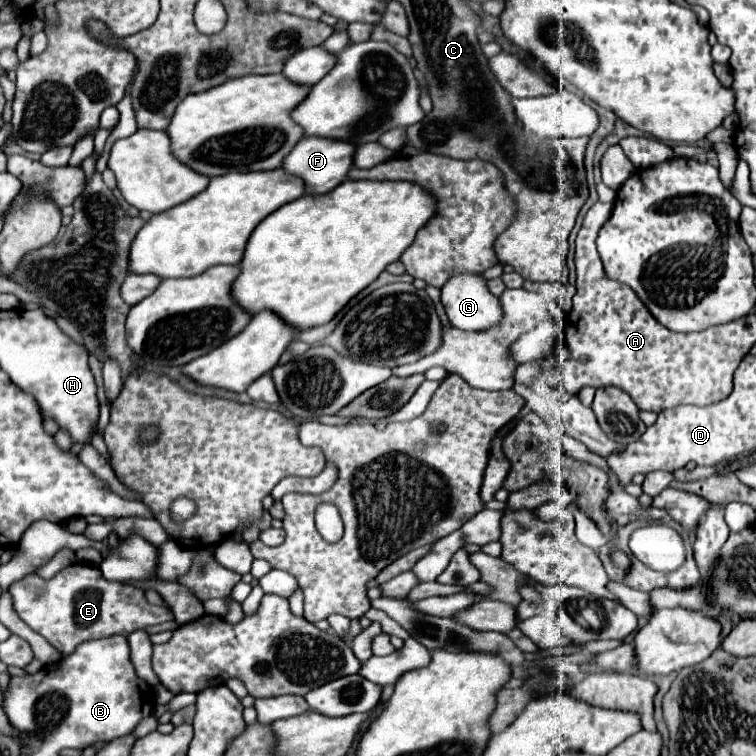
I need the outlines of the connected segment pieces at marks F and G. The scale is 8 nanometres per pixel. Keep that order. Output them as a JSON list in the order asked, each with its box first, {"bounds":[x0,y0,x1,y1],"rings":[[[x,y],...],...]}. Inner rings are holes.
[{"bounds":[282,136,354,194],"rings":[[[304,136],[284,158],[282,170],[288,172],[290,176],[300,178],[304,182],[306,194],[326,194],[342,180],[346,180],[346,174],[352,166],[352,154],[354,154],[354,146],[342,144],[342,140],[334,142],[334,140],[322,140],[318,136]]]},{"bounds":[440,272,502,330],"rings":[[[458,272],[456,276],[450,276],[450,280],[440,288],[442,290],[442,304],[446,308],[448,320],[452,326],[460,330],[482,330],[488,326],[494,326],[502,318],[500,300],[494,298],[494,294],[486,286],[486,278],[482,274],[470,274],[470,272]]]}]

